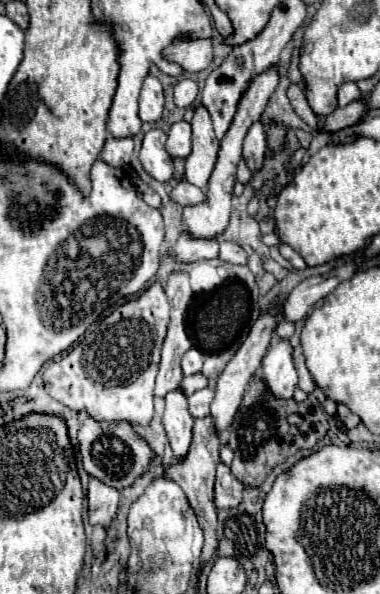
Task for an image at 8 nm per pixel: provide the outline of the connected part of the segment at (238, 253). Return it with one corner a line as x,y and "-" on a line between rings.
226,240
226,242
220,244
220,258
224,262
232,262
232,264
248,264
246,250
240,244
230,242
230,240

